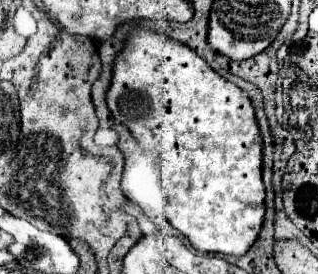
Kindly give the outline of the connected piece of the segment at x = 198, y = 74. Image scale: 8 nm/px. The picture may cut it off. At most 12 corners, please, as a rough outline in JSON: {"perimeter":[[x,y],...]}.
{"perimeter":[[137,28],[107,106],[167,218],[245,254],[265,214],[249,94]]}

